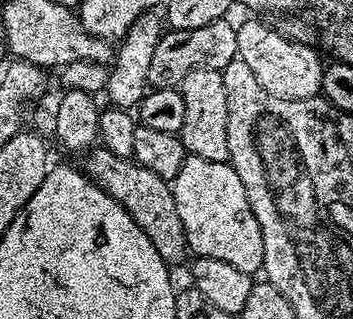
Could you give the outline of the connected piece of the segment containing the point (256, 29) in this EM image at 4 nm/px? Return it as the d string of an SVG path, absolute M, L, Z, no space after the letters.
M240 21L237 26L239 58L245 60L253 76L257 76L257 84L261 84L269 96L281 96L281 100L305 100L320 93L325 62L319 59L320 51L312 46L294 42L263 22Z

